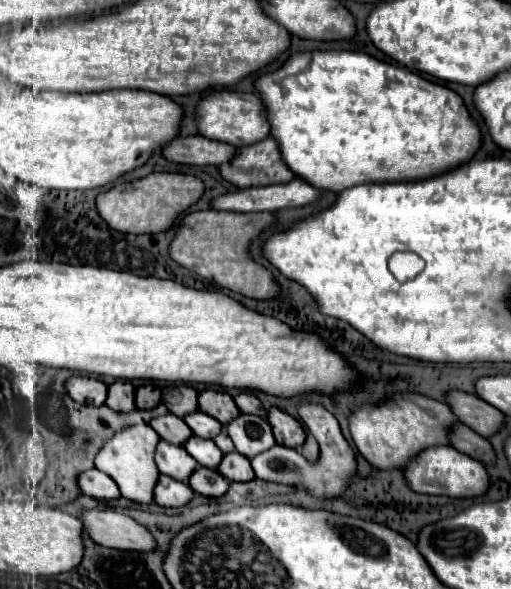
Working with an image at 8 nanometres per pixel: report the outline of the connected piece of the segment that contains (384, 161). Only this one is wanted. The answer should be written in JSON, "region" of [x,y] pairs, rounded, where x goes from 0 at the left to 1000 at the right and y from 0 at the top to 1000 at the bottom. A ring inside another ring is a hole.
{"region":[[[583,90],[544,121],[513,127],[501,138],[501,151],[521,178],[532,233],[544,239],[556,273],[583,301],[650,328],[669,328],[681,317],[712,311],[841,304],[916,277],[943,246],[939,216],[892,154],[845,141],[787,110],[740,104],[716,90]]]}

